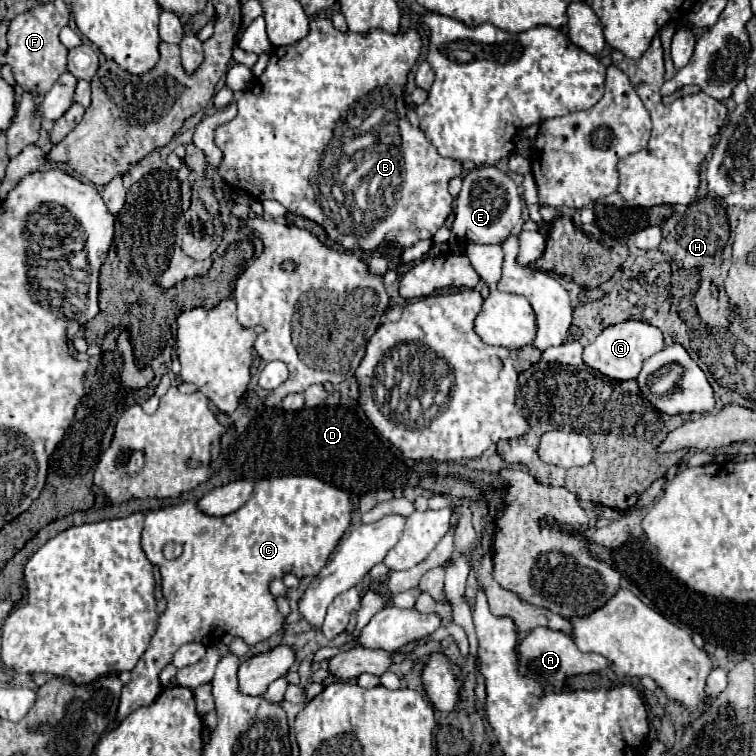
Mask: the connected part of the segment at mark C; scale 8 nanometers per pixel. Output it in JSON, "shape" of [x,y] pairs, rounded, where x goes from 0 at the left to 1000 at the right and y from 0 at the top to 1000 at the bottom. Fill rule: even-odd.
{"shape":[[[397,628],[344,634],[325,668],[294,684],[267,679],[257,663],[196,676],[188,724],[196,739],[212,750],[222,803],[209,819],[198,856],[175,885],[172,903],[161,909],[153,951],[161,954],[177,938],[204,930],[214,917],[212,888],[241,853],[251,848],[286,853],[299,837],[339,853],[362,840],[376,827],[376,816],[357,784],[357,766],[376,758],[389,758],[394,766],[418,761],[460,700],[463,676],[455,649],[418,631]],[[222,716],[241,721],[243,729],[235,739],[217,739],[214,724]]]}

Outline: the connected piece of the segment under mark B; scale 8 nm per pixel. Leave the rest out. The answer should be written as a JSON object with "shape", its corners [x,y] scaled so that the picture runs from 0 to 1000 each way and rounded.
{"shape":[[[431,22],[413,25],[410,44],[402,52],[397,52],[397,57],[386,57],[381,62],[365,62],[360,67],[352,94],[341,104],[336,104],[336,110],[331,112],[328,120],[320,123],[320,128],[315,134],[315,142],[317,142],[315,152],[304,163],[296,163],[286,171],[283,189],[296,200],[296,213],[288,226],[291,234],[307,250],[317,247],[317,250],[328,253],[341,266],[365,263],[384,282],[418,292],[431,306],[431,311],[439,319],[444,319],[447,324],[452,324],[458,332],[471,332],[471,329],[497,332],[505,327],[505,321],[513,321],[524,329],[542,329],[556,316],[569,316],[587,298],[593,284],[598,282],[601,261],[593,255],[593,242],[601,234],[611,231],[611,216],[601,213],[601,210],[587,210],[585,205],[579,205],[577,194],[571,194],[571,189],[563,184],[563,179],[556,171],[545,168],[537,155],[534,112],[537,112],[537,102],[540,102],[548,81],[556,73],[556,65],[558,65],[558,54],[548,38],[529,41],[524,46],[503,41],[503,38],[495,38],[487,46],[471,46],[463,41],[450,44],[447,38],[442,38],[439,28]]]}

